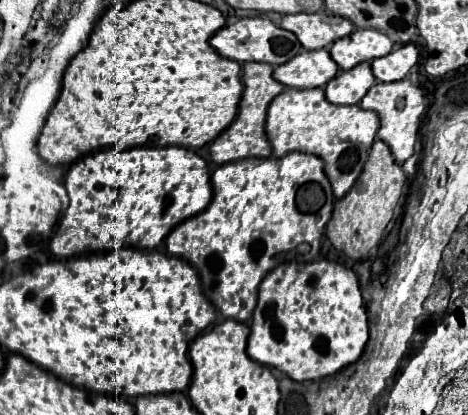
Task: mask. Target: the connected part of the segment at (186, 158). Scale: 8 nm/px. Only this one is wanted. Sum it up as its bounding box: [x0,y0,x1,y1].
[48,146,212,258]

